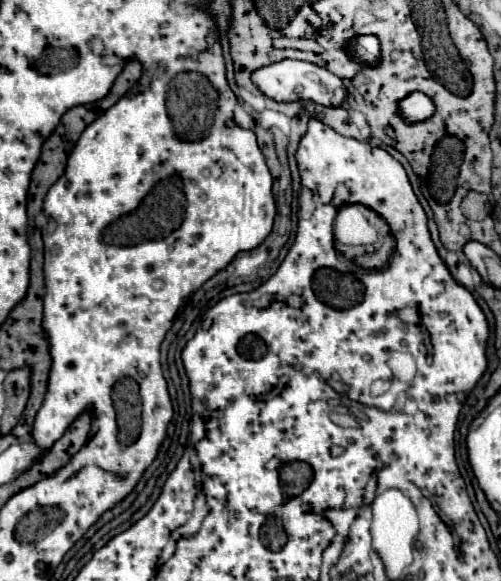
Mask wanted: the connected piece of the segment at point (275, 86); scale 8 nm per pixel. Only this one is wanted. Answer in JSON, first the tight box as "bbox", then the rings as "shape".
{"bbox":[251,60,342,106],"shape":[[[281,60],[269,66],[257,69],[251,75],[252,82],[267,96],[277,102],[293,102],[293,100],[313,100],[323,106],[331,106],[331,96],[335,88],[342,87],[342,81],[329,70],[315,66],[303,60]]]}

